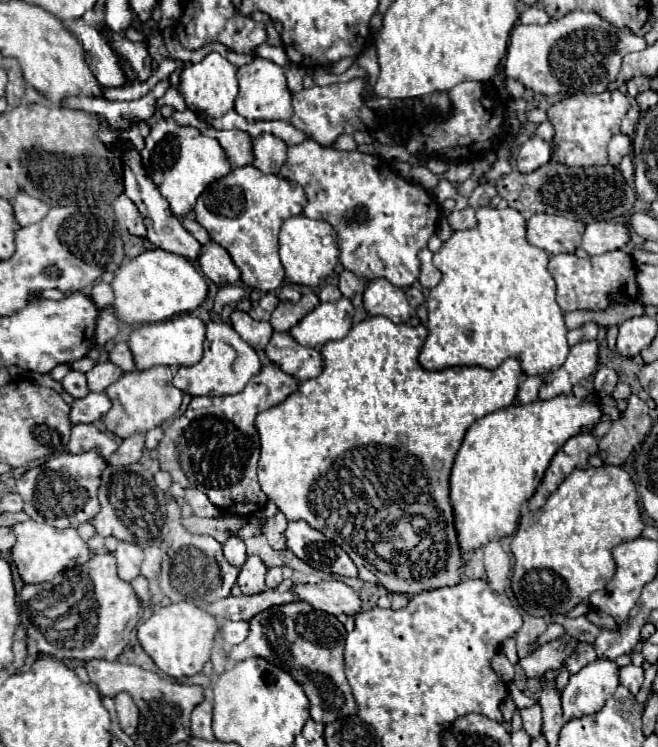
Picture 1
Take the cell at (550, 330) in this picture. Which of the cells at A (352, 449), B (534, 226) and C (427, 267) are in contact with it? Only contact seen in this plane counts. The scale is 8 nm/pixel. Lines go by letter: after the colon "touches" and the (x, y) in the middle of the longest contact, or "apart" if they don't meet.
A: touches (462, 366)
B: touches (533, 244)
C: touches (438, 270)

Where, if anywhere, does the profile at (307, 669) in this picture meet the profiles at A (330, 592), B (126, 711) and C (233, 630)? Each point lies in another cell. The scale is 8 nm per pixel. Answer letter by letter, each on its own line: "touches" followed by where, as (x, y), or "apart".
A: touches (317, 608)
B: apart
C: touches (247, 634)

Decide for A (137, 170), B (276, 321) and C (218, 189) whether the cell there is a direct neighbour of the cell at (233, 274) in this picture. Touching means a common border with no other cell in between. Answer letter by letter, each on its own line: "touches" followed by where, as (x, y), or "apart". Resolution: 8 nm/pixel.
A: touches (200, 254)
B: apart
C: touches (230, 258)

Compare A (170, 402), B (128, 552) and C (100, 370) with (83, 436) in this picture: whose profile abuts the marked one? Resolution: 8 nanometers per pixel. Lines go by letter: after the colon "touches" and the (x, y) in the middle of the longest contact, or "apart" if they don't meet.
A: touches (112, 435)
B: apart
C: apart

